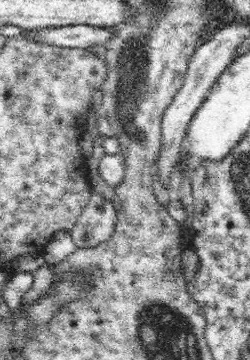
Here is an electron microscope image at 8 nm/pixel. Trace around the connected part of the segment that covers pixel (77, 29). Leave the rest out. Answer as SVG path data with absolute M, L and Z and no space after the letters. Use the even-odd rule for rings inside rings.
M62 26L62 28L44 28L38 32L28 32L30 38L54 44L58 48L84 48L104 46L112 38L112 28L96 28L96 26Z

